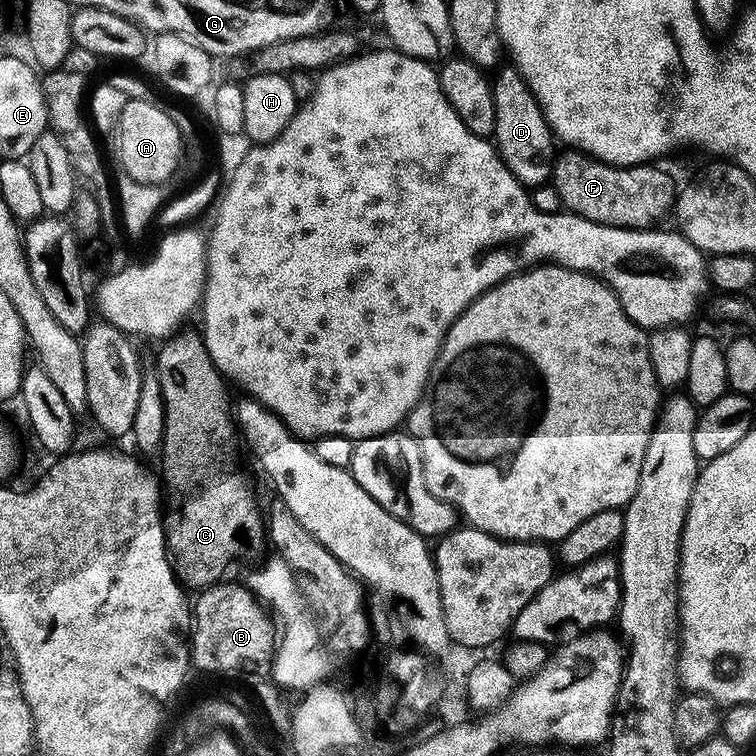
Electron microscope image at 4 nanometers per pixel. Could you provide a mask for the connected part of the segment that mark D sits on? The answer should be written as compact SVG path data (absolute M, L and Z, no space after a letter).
M504 66L495 77L492 93L498 110L498 126L494 143L500 157L506 162L510 174L529 190L543 188L552 179L552 165L558 155L558 144L552 128L546 122L542 106L534 98L524 76L515 67Z

